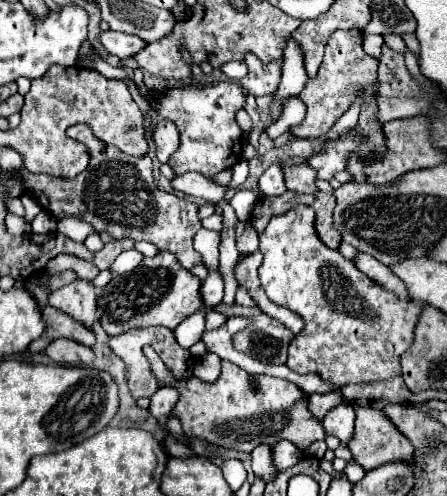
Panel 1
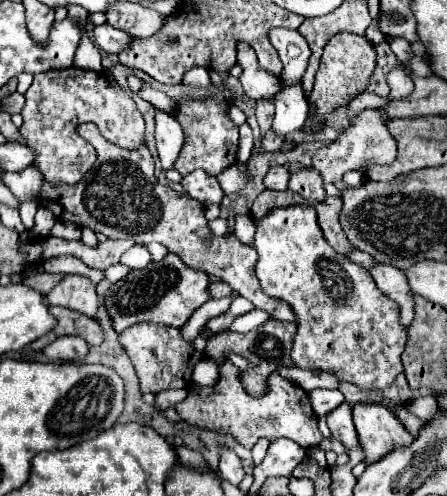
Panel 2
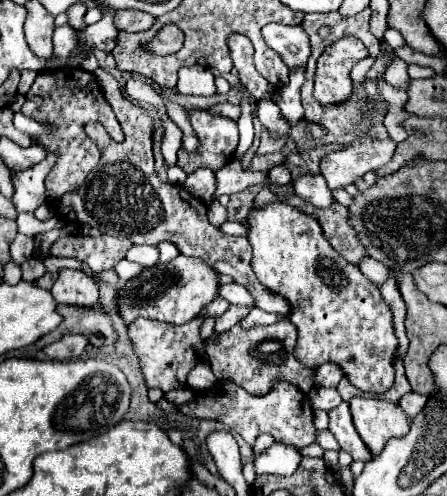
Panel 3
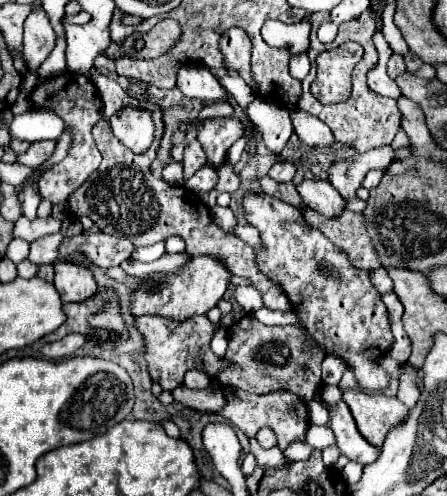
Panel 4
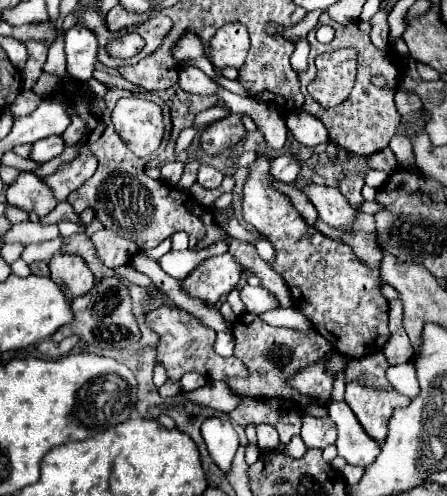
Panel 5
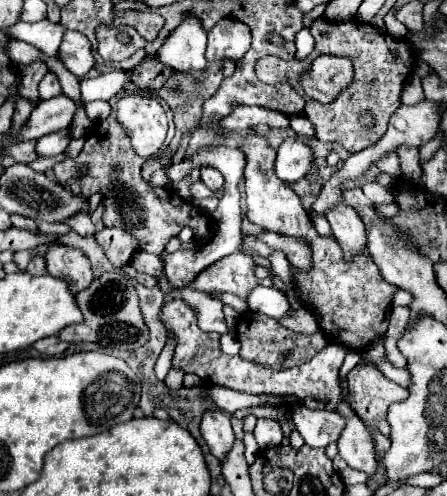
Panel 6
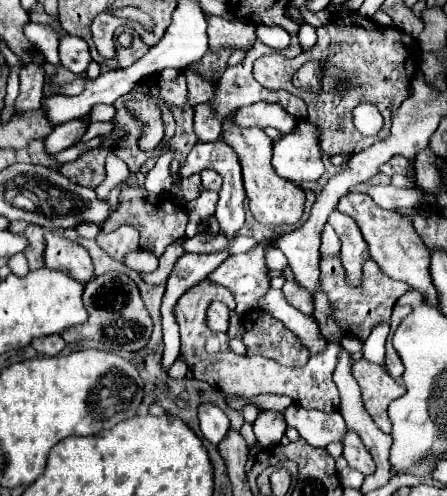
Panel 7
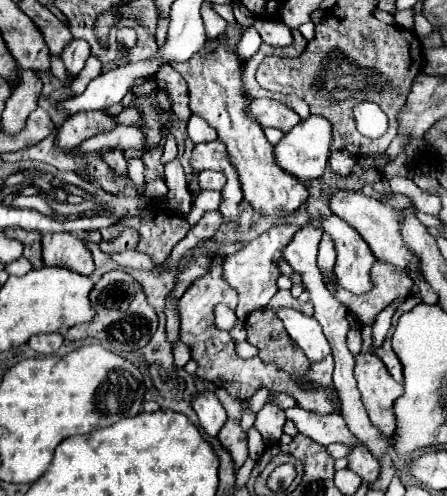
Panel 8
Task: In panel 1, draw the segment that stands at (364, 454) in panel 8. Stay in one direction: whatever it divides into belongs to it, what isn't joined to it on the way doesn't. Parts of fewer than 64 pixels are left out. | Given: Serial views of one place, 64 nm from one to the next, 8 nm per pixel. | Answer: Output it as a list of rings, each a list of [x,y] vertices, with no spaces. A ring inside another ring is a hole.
[[[340,404],[336,408],[332,408],[324,420],[322,426],[326,430],[326,434],[336,436],[342,444],[348,444],[354,436],[354,408],[352,404]]]

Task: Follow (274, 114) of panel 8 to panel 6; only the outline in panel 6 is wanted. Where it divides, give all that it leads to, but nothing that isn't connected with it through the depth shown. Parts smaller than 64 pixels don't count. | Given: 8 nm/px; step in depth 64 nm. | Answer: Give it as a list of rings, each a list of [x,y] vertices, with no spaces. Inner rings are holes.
[[[238,106],[232,114],[228,114],[220,128],[226,132],[246,130],[256,124],[268,124],[270,128],[290,128],[290,118],[278,110],[270,110],[264,106]]]

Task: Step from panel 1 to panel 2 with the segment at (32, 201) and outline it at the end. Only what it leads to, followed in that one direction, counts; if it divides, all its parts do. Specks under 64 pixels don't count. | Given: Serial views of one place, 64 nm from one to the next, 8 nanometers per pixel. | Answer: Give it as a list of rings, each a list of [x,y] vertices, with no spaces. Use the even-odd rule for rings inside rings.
[[[26,202],[24,206],[20,206],[20,218],[26,230],[34,228],[34,214],[36,214],[36,202]]]

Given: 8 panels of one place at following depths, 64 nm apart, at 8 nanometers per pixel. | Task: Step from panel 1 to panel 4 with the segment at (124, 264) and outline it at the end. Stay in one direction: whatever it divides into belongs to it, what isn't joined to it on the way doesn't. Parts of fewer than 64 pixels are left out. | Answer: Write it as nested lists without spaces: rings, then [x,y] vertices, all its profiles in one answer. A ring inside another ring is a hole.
[[[158,242],[154,246],[146,246],[146,248],[136,248],[136,252],[132,252],[134,260],[140,262],[154,262],[164,254],[164,242]]]

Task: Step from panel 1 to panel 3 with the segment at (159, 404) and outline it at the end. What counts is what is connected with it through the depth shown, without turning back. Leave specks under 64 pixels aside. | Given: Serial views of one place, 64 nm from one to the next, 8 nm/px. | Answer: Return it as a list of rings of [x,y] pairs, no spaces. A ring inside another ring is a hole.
[[[178,388],[178,390],[172,390],[172,392],[166,392],[164,394],[168,400],[172,400],[176,406],[182,406],[182,404],[188,404],[190,400],[194,400],[196,396],[192,394],[190,388]]]

